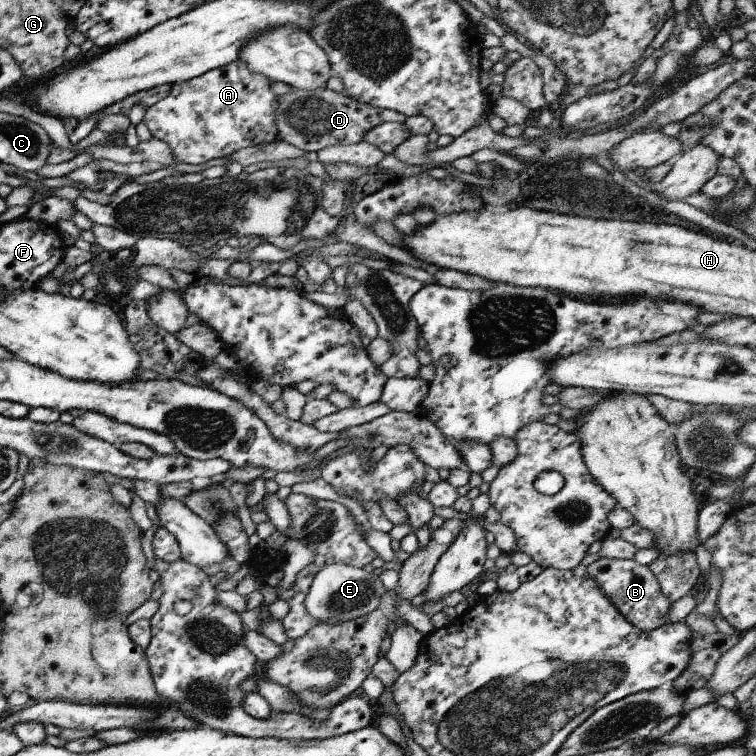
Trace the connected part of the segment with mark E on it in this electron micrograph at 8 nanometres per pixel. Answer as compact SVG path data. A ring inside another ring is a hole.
M343 563L321 567L313 576L304 598L304 608L317 620L350 621L373 612L386 593L379 578L364 569Z

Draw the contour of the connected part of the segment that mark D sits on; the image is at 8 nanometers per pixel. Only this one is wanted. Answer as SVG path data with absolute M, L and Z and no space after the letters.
M326 87L305 90L294 88L276 98L275 124L277 139L298 148L301 154L313 156L318 150L335 145L354 145L365 133L381 123L378 109L357 102Z

